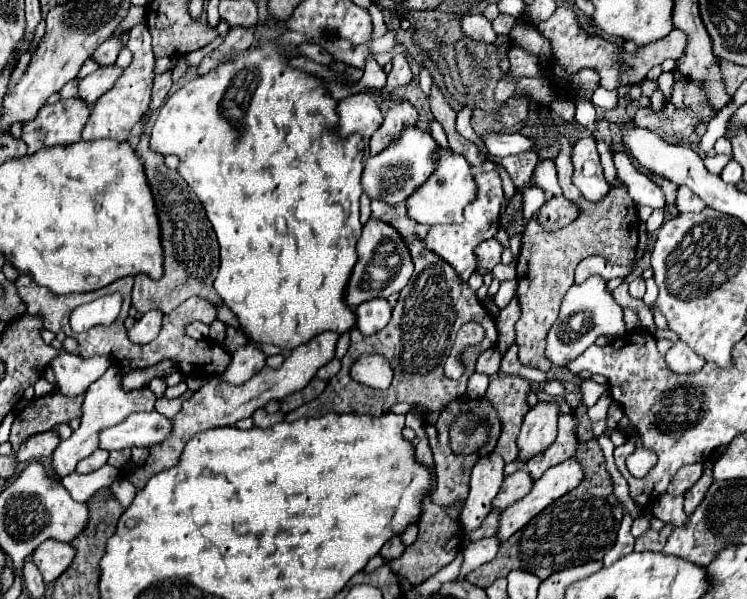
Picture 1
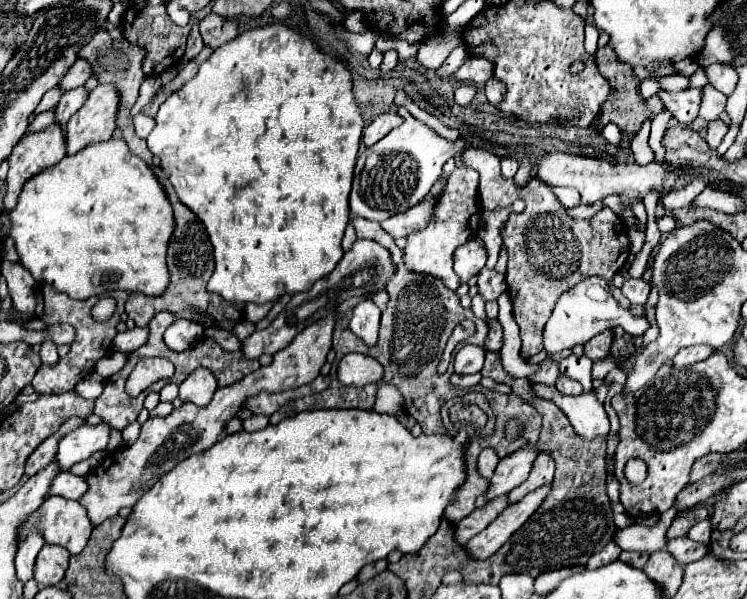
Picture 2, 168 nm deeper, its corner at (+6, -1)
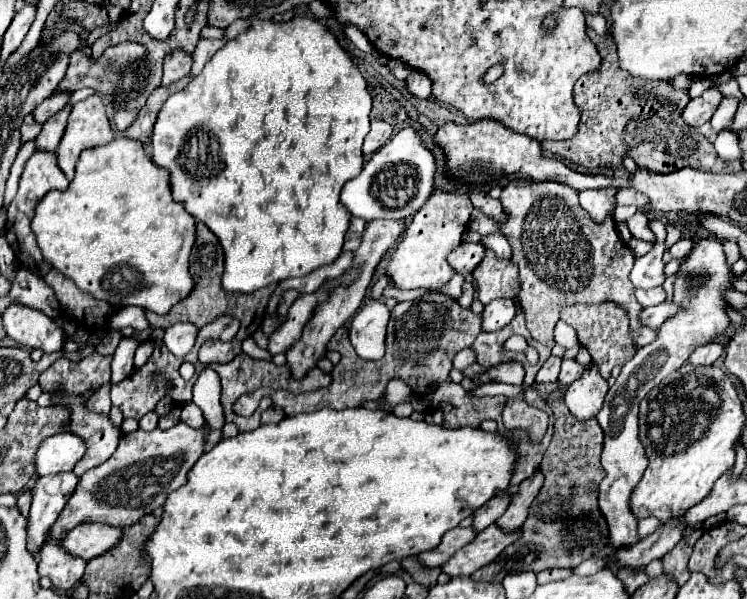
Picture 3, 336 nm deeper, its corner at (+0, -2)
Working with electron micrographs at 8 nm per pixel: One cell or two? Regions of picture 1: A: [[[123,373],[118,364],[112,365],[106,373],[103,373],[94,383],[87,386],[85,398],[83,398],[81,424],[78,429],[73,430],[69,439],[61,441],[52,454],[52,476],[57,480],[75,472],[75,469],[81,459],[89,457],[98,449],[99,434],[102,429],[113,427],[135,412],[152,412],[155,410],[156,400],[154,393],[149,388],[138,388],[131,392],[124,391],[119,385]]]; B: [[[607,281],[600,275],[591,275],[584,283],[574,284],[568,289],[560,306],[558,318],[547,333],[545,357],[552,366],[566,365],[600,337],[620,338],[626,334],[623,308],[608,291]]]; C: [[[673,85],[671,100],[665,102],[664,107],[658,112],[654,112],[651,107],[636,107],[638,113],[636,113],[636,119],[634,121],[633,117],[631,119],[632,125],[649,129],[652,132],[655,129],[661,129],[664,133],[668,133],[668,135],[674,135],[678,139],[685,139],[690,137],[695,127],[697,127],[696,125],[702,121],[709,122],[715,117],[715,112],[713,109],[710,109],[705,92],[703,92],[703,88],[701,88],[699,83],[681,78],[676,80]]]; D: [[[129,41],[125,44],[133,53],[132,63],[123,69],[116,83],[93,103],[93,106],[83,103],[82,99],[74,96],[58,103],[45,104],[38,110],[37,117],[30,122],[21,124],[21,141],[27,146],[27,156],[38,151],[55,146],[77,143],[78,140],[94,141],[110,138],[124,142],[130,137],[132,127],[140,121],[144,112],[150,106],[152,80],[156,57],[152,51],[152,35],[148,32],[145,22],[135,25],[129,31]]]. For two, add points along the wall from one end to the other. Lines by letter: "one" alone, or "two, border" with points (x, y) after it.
A: one
B: one
C: one
D: two, border (91, 106), (89, 114), (82, 125), (81, 139)

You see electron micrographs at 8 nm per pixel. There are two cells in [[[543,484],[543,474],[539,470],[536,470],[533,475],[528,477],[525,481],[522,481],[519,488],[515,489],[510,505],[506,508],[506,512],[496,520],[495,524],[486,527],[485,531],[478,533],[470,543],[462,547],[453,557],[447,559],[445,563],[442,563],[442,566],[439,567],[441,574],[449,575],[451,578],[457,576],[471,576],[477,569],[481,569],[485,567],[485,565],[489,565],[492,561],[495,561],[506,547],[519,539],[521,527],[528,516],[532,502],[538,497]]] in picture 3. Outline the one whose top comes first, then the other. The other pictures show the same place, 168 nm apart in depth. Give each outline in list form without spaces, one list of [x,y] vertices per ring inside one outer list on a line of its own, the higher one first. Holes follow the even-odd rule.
[[[539,470],[520,483],[519,488],[515,489],[513,493],[513,498],[506,508],[506,512],[496,520],[495,524],[499,530],[507,534],[515,534],[516,531],[521,530],[532,502],[538,497],[543,484],[543,474]]]
[[[496,524],[486,527],[468,543],[456,552],[453,557],[442,563],[441,574],[449,577],[471,576],[477,569],[489,565],[498,555],[519,539],[521,530],[515,534],[507,534],[499,530]]]

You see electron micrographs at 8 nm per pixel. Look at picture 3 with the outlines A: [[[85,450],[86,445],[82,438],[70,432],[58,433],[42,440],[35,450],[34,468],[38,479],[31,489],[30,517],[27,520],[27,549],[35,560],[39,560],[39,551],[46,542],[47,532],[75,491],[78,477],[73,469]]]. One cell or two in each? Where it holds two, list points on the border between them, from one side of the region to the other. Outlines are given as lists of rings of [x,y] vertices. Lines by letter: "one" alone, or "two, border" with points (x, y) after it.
A: two, border (72, 471), (55, 473), (38, 476)

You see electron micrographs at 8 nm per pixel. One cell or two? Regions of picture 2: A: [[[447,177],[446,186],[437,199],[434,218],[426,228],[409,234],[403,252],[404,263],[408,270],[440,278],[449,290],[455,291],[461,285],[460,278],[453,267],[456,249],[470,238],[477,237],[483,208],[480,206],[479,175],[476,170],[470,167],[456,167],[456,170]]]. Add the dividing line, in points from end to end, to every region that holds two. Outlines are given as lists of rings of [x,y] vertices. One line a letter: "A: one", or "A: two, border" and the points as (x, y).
A: one

